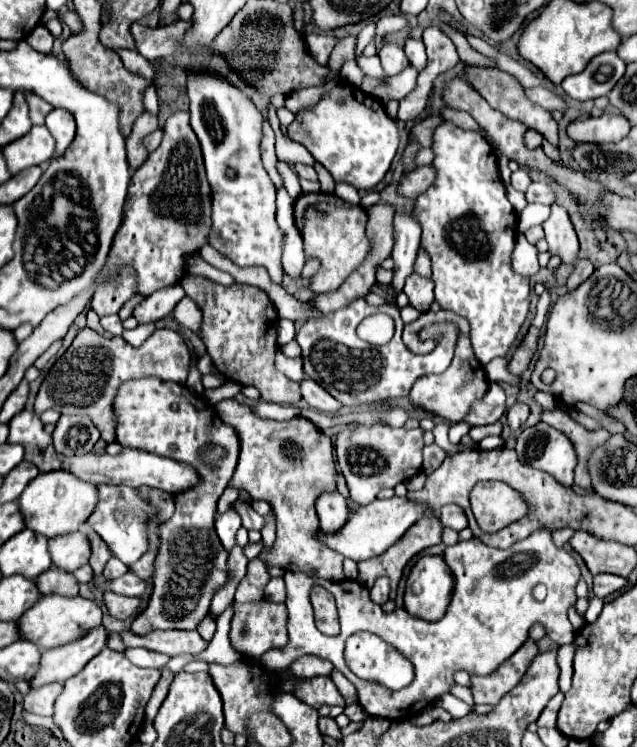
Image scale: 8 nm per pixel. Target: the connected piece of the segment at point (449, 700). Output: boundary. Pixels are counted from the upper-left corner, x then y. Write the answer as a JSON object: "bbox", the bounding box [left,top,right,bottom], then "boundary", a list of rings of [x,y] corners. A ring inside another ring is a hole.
{"bbox":[438,693,472,717],"boundary":[[[446,693],[446,695],[438,701],[438,705],[440,705],[440,707],[444,707],[452,717],[464,717],[464,715],[467,715],[472,709],[466,703],[462,703],[460,699],[450,695],[450,693]]]}

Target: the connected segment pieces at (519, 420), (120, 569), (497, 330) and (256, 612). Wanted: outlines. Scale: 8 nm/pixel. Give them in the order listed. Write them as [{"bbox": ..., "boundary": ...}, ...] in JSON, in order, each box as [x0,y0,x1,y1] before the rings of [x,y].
[{"bbox":[508,403,530,429],"boundary":[[[514,403],[514,405],[510,407],[510,411],[508,411],[508,425],[510,425],[512,429],[518,429],[520,425],[526,423],[528,415],[530,415],[530,407],[528,407],[526,403]]]},{"bbox":[104,557,128,579],"boundary":[[[112,557],[112,559],[106,563],[106,567],[104,567],[104,577],[106,577],[106,579],[116,579],[116,577],[124,575],[126,571],[128,571],[128,567],[126,567],[124,563],[120,563],[120,559]]]},{"bbox":[414,121,530,365],"boundary":[[[442,121],[432,137],[434,161],[430,163],[436,171],[434,185],[428,187],[414,201],[414,219],[422,227],[420,247],[430,255],[432,261],[432,281],[434,281],[434,299],[456,315],[464,315],[470,323],[470,341],[476,359],[482,365],[494,357],[504,357],[516,339],[530,305],[530,281],[510,267],[510,255],[514,249],[514,207],[506,197],[506,187],[500,179],[498,157],[492,145],[476,131],[464,131],[450,121]]]},{"bbox":[229,599,288,659],"boundary":[[[260,599],[260,603],[238,603],[233,600],[232,604],[234,615],[231,620],[229,639],[236,651],[260,659],[260,655],[264,655],[268,649],[280,649],[284,647],[284,643],[288,643],[288,629],[286,629],[288,611],[284,603],[272,603],[268,599]]]}]

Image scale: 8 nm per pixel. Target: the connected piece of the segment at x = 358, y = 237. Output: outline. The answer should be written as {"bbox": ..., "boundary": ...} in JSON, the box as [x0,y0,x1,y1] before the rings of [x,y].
{"bbox":[294,195,370,293],"boundary":[[[302,195],[294,205],[296,225],[304,237],[304,251],[308,257],[318,257],[322,269],[310,279],[316,293],[336,291],[348,275],[364,261],[370,243],[366,239],[366,211],[362,207],[350,205],[336,195]]]}

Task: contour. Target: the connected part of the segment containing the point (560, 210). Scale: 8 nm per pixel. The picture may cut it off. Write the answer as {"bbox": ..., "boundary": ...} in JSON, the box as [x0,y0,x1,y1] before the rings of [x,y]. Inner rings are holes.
{"bbox":[544,205,578,265],"boundary":[[[552,205],[552,215],[544,221],[544,237],[548,241],[548,253],[558,255],[562,263],[574,265],[578,259],[578,237],[564,207]]]}

